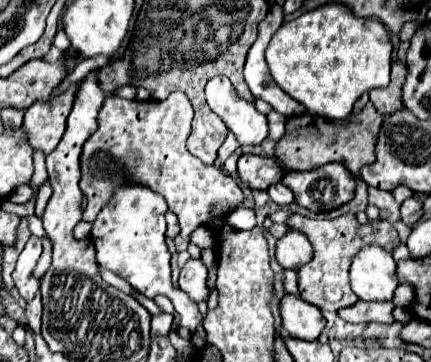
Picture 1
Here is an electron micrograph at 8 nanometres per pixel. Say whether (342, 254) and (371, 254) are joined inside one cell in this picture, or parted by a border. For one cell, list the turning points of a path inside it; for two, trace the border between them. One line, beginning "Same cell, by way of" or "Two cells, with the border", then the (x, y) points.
Two cells, with the border (359, 300), (350, 287), (349, 270), (352, 257), (362, 247), (373, 244), (381, 245), (387, 252), (391, 252)

